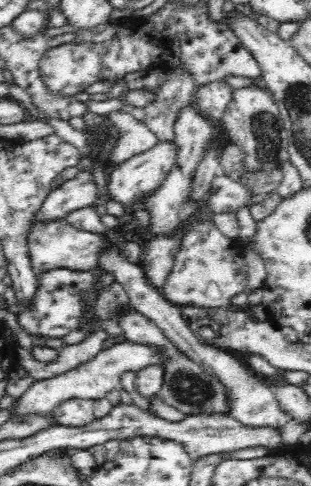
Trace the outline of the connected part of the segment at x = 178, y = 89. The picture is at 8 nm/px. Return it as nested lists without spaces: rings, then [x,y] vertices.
[[[184,68],[170,70],[167,81],[163,83],[162,86],[156,88],[156,99],[144,107],[144,123],[152,133],[157,135],[160,143],[164,143],[164,141],[173,141],[175,136],[173,125],[177,115],[185,105],[192,103],[193,95],[197,88],[198,86],[195,85],[193,76],[188,70],[184,70]]]

